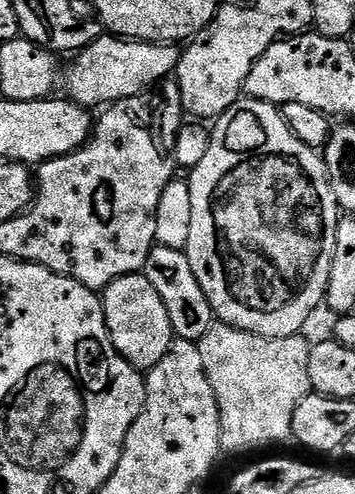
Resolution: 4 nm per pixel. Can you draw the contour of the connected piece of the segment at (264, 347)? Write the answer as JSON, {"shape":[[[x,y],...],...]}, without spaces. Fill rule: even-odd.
{"shape":[[[223,324],[213,325],[210,332],[206,332],[206,336],[202,336],[198,343],[202,352],[202,368],[206,368],[206,380],[210,380],[210,388],[214,388],[214,396],[216,403],[220,409],[220,449],[232,454],[240,454],[243,450],[256,450],[259,446],[272,446],[275,442],[289,441],[292,438],[292,421],[294,420],[294,412],[298,408],[298,404],[312,390],[310,384],[310,352],[312,346],[310,342],[304,339],[304,336],[295,334],[289,338],[263,338],[257,334],[248,334],[244,330],[238,330],[234,326],[226,326]]]}

